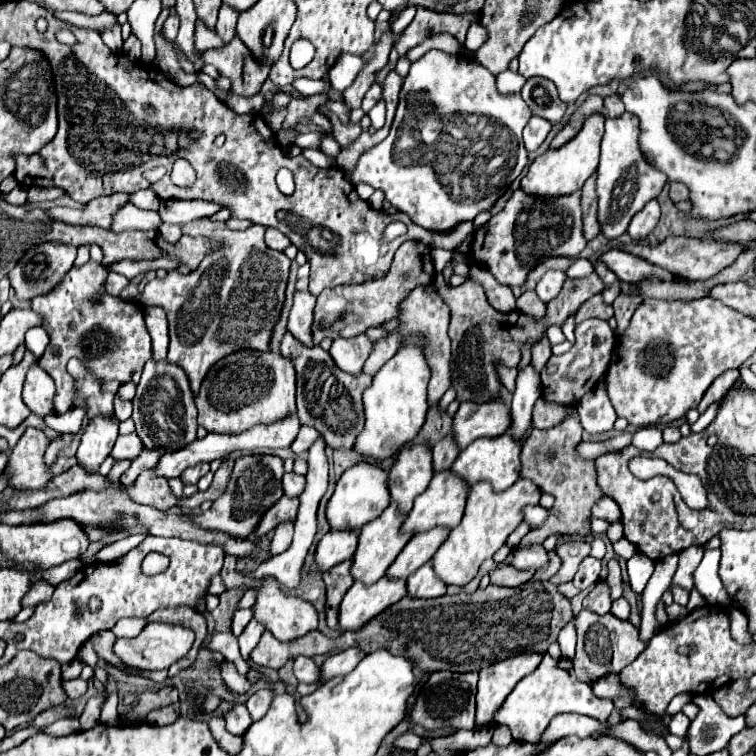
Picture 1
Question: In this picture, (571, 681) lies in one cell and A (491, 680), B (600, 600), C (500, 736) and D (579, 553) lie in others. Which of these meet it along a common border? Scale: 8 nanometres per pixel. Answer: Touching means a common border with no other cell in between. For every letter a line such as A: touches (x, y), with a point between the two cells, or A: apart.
A: touches (515, 686)
B: apart
C: touches (507, 727)
D: apart

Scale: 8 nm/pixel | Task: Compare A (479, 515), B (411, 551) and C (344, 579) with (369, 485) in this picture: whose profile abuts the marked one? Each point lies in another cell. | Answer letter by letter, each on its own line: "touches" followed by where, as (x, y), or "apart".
A: apart
B: apart
C: apart

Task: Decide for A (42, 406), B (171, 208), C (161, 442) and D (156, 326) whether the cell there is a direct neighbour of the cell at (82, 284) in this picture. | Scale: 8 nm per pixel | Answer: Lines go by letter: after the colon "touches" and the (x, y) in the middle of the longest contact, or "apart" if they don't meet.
A: touches (53, 381)
B: apart
C: touches (142, 371)
D: touches (147, 331)

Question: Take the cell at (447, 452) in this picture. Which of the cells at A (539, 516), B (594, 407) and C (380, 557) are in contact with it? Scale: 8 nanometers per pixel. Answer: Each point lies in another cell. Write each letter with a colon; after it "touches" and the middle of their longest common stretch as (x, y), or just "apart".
A: apart
B: apart
C: apart

